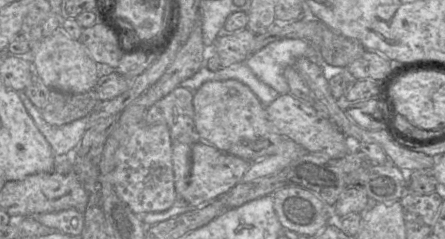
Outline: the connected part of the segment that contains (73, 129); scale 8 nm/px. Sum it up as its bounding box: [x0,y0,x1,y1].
[17,91,88,156]

